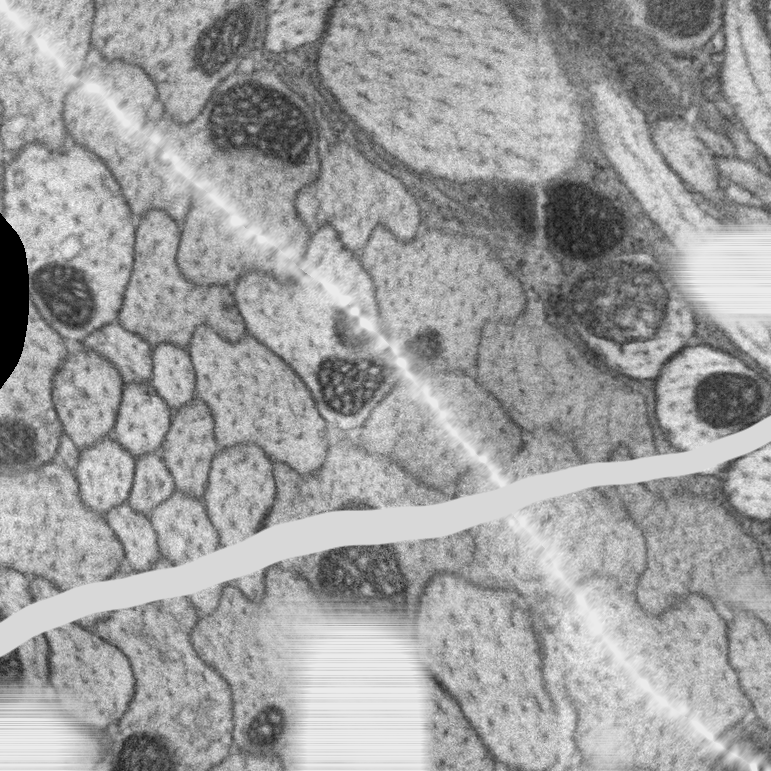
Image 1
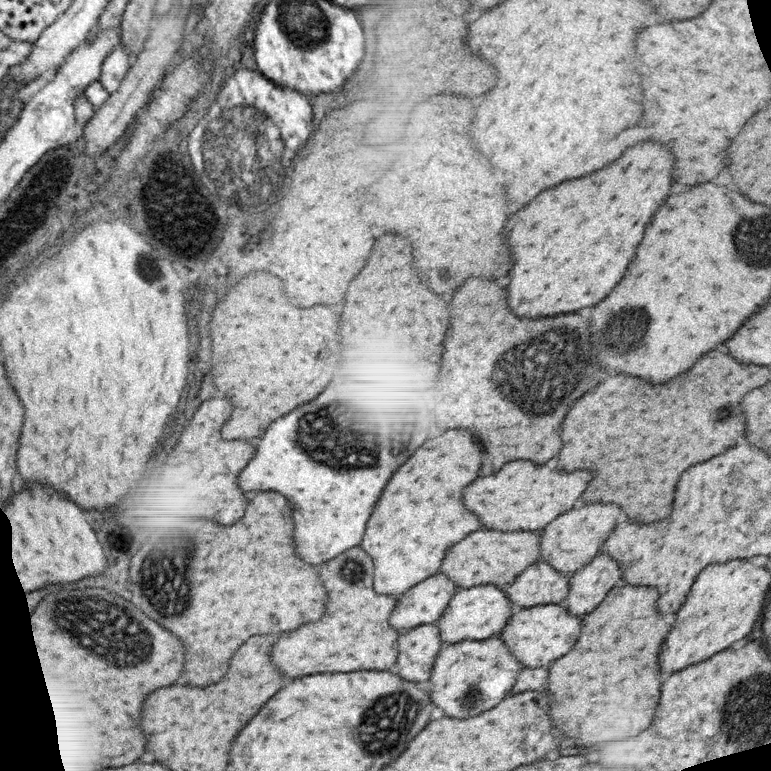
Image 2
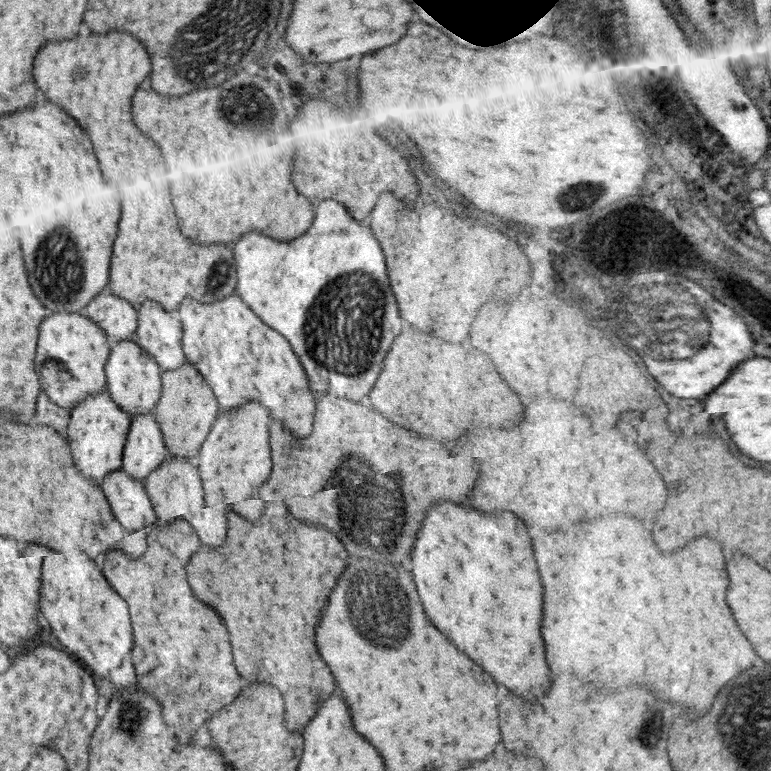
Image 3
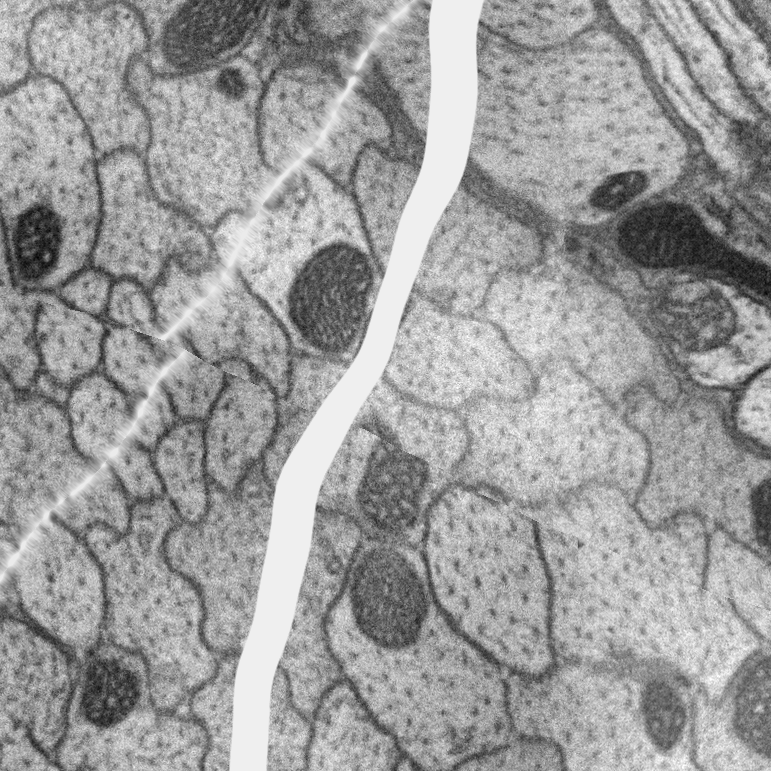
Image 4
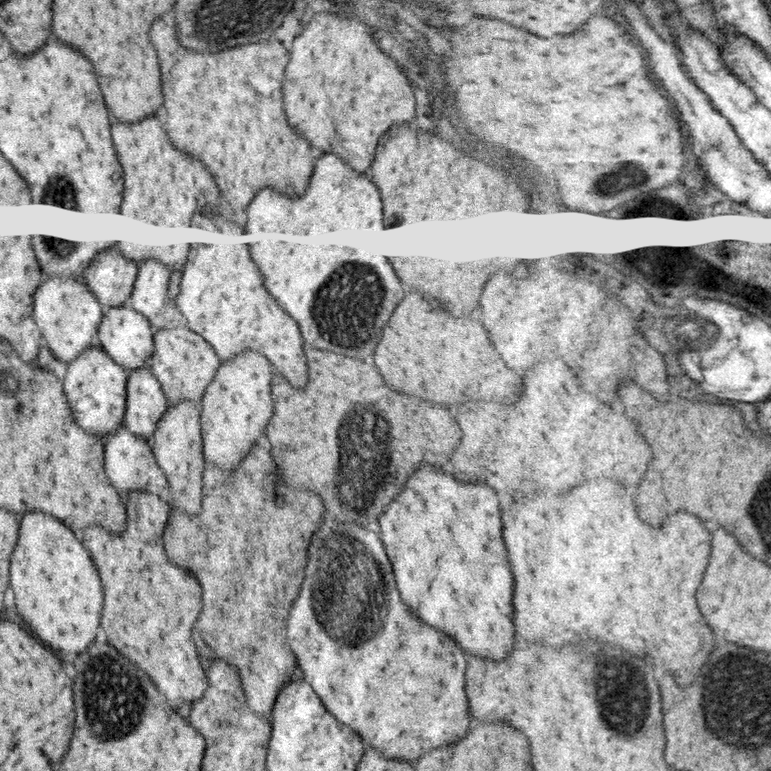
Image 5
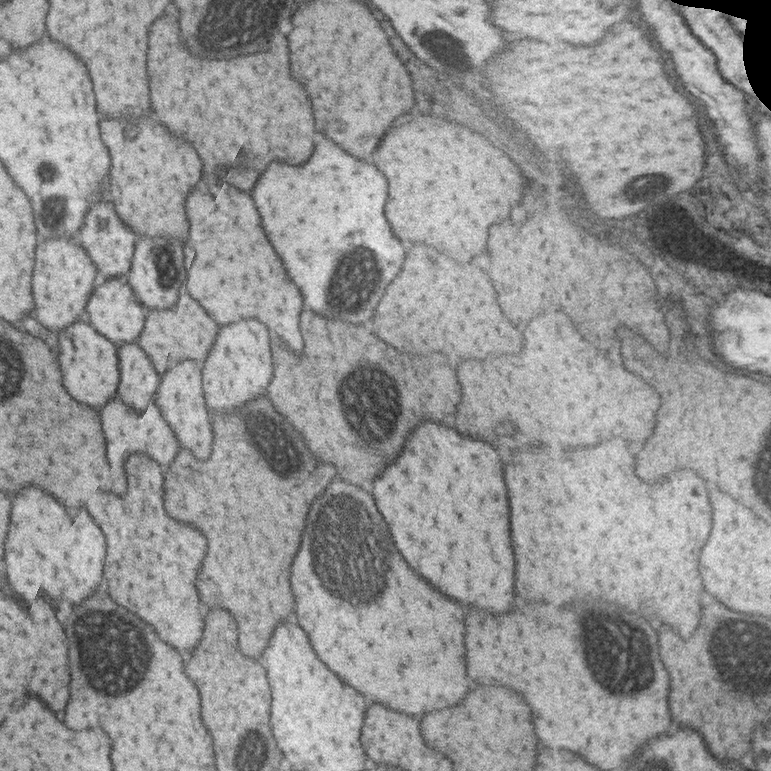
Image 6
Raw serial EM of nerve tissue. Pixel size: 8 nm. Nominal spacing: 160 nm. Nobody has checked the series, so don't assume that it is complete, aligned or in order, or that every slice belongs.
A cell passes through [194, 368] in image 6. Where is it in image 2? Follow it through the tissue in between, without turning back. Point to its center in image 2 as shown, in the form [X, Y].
[571, 541]

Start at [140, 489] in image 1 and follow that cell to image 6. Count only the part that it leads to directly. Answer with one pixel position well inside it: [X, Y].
[139, 379]

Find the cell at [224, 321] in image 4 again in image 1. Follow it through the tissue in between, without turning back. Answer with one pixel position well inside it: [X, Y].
[256, 399]

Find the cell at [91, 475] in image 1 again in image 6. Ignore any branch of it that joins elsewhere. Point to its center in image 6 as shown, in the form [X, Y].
[90, 366]

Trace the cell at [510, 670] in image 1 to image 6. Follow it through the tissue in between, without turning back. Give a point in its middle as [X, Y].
[444, 501]

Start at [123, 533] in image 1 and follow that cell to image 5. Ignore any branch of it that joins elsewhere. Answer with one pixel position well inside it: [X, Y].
[130, 465]

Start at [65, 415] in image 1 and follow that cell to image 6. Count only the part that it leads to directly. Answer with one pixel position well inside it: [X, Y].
[64, 277]

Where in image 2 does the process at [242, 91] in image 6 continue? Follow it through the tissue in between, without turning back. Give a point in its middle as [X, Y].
[217, 586]

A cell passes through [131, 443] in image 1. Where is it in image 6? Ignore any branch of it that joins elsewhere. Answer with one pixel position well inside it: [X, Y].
[113, 309]

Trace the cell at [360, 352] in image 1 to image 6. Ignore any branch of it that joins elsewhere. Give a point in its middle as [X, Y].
[325, 220]

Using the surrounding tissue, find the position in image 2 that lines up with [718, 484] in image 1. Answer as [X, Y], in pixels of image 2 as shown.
[376, 38]

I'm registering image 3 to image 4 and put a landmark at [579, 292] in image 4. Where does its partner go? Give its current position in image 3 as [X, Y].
[563, 298]

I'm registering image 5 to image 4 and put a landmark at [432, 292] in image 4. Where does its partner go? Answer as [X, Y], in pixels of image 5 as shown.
[424, 313]

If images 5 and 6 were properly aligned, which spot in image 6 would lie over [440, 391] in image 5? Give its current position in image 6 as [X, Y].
[445, 370]

